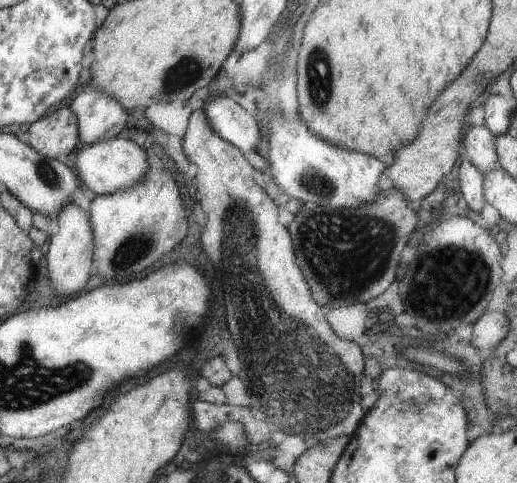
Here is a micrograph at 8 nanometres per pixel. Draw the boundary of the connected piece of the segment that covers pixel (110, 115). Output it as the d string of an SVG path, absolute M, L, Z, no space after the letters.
M93 85L83 87L68 106L77 119L78 140L84 145L111 139L126 126L128 112L121 103Z

